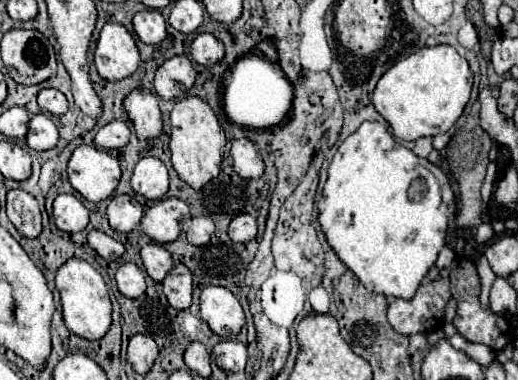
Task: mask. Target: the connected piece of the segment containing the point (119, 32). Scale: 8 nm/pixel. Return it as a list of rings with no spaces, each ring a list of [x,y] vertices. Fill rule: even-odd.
[[[106,24],[100,30],[100,38],[94,50],[94,64],[98,74],[108,82],[116,82],[134,74],[138,62],[140,56],[132,34],[120,24]]]

